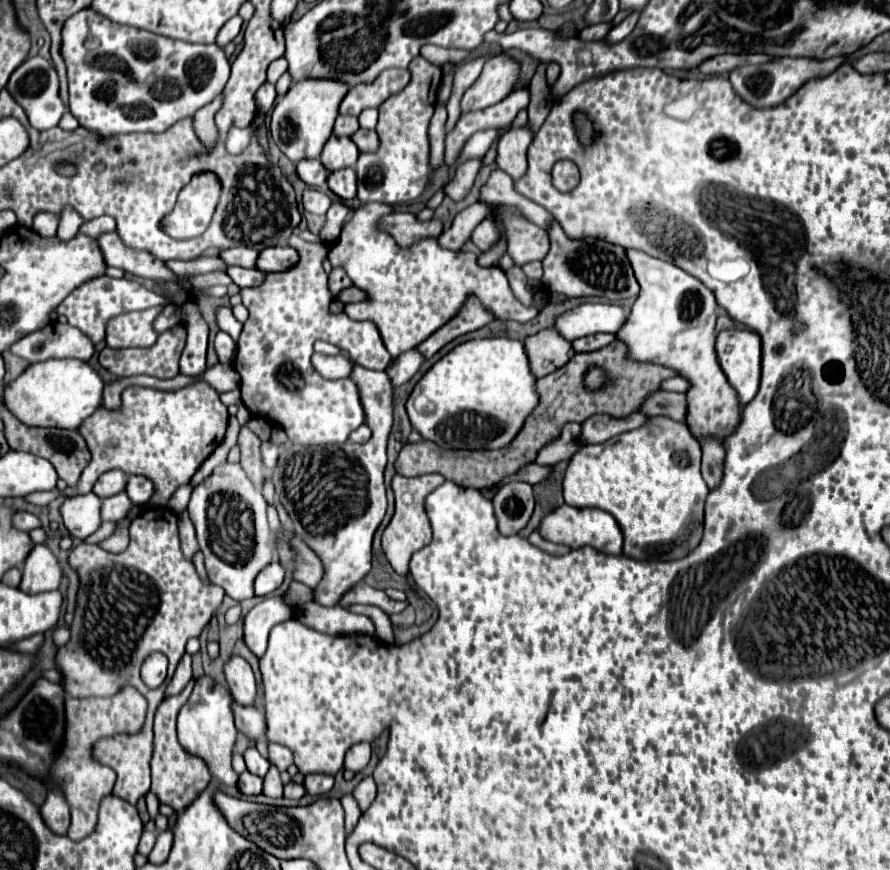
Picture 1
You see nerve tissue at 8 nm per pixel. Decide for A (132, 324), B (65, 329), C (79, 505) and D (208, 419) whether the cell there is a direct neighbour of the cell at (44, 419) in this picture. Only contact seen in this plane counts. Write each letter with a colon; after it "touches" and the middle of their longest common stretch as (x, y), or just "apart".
A: apart
B: touches (60, 358)
C: apart
D: touches (89, 417)

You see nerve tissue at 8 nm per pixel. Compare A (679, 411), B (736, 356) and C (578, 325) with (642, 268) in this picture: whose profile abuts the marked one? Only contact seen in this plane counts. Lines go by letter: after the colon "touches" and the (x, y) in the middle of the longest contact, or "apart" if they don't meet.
A: touches (687, 407)
B: touches (724, 373)
C: touches (626, 321)

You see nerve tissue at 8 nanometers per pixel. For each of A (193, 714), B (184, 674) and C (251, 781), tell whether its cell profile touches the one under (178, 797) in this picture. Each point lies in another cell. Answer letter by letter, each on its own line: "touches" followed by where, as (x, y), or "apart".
A: touches (180, 742)
B: touches (180, 691)
C: apart

